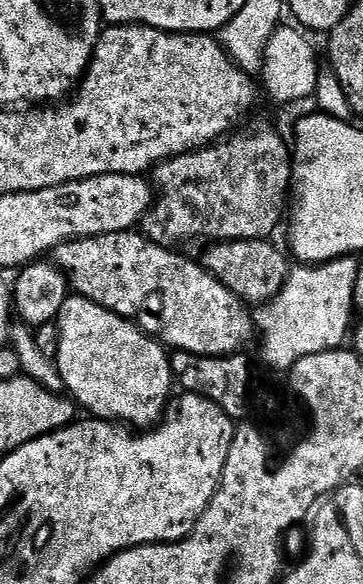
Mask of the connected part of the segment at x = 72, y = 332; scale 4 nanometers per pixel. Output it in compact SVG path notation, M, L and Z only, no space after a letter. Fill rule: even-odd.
M67 295L55 319L55 365L65 383L65 392L78 405L81 403L89 411L86 413L90 417L98 420L134 426L151 419L153 412L149 407L161 399L164 401L170 395L168 392L171 387L166 351L156 339L153 340L148 340L126 317L115 315L111 310L91 302L86 296Z

